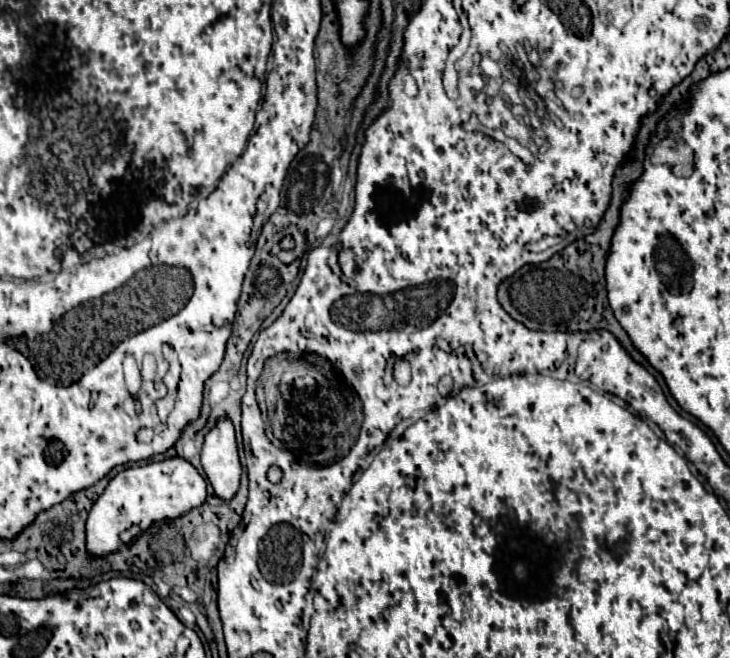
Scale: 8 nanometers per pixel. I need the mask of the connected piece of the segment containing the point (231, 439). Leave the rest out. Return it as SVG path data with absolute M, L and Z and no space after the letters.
M228 417L218 419L218 423L206 433L200 461L214 493L222 499L232 499L240 487L242 465L234 425Z

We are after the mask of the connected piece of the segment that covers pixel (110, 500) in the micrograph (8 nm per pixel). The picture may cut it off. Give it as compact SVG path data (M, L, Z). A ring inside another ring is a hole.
M170 457L164 461L152 461L146 463L144 467L128 467L120 471L116 477L110 479L106 491L96 499L94 507L90 509L88 521L86 521L86 547L92 555L106 555L112 551L118 551L120 547L120 533L132 525L138 525L142 531L148 529L154 521L160 519L176 519L184 515L186 511L202 505L206 499L206 481L204 477L196 471L196 467L182 459L182 457Z

